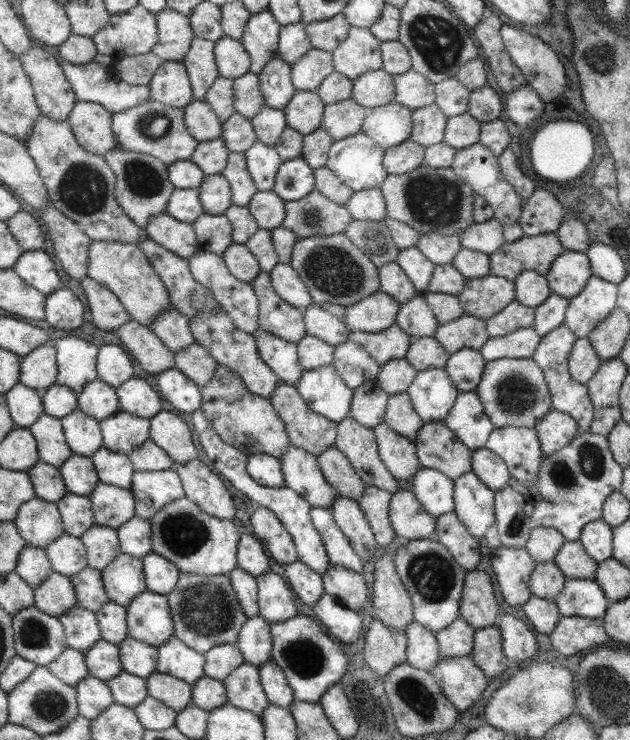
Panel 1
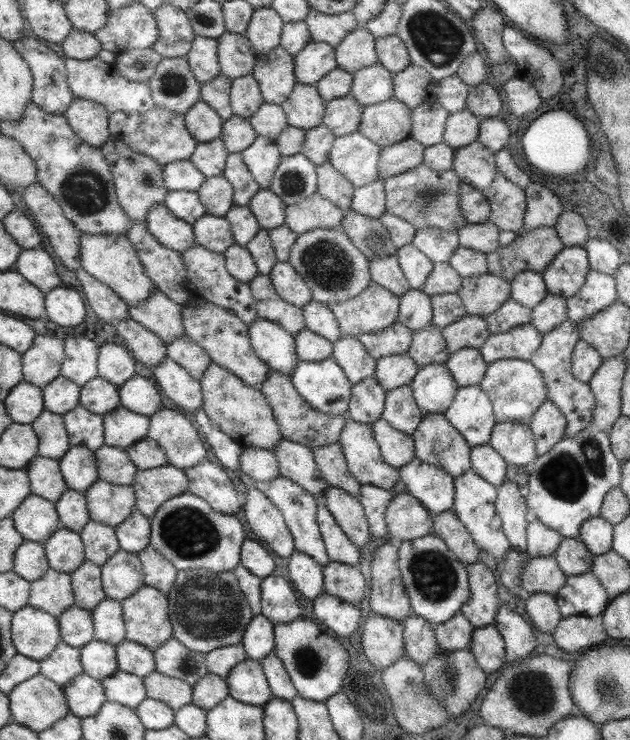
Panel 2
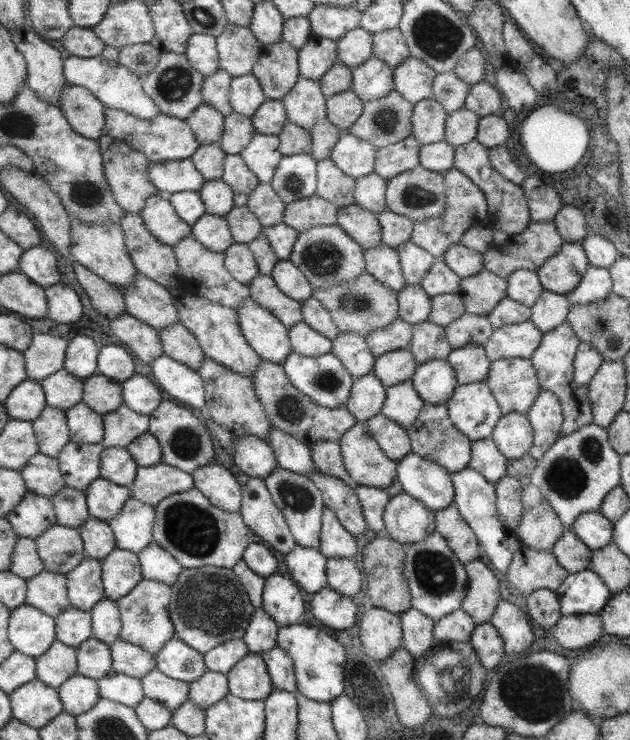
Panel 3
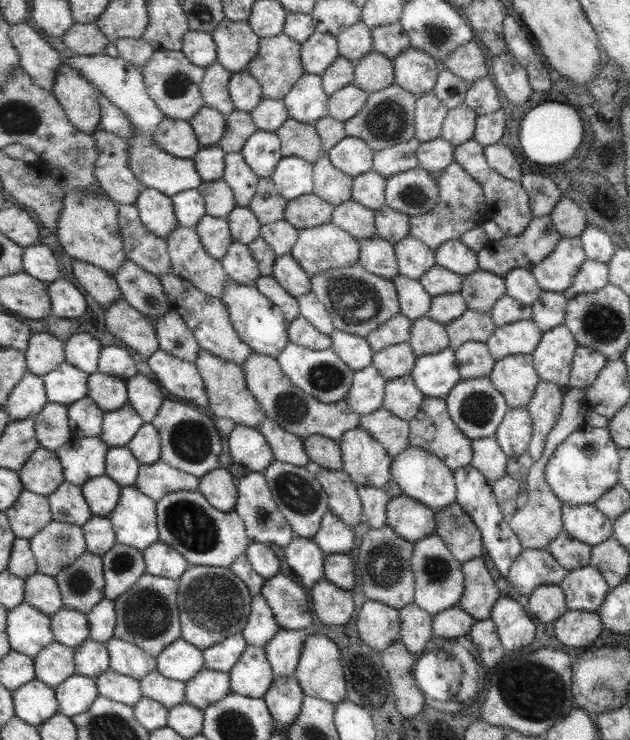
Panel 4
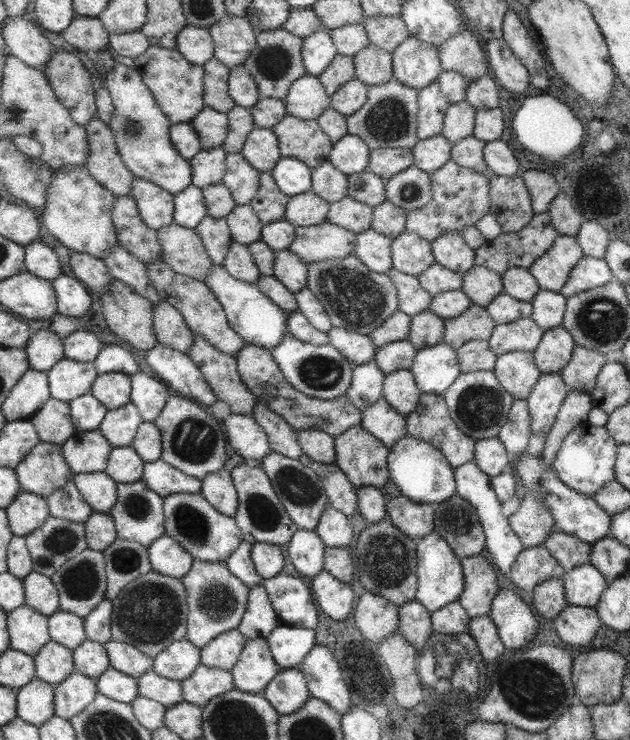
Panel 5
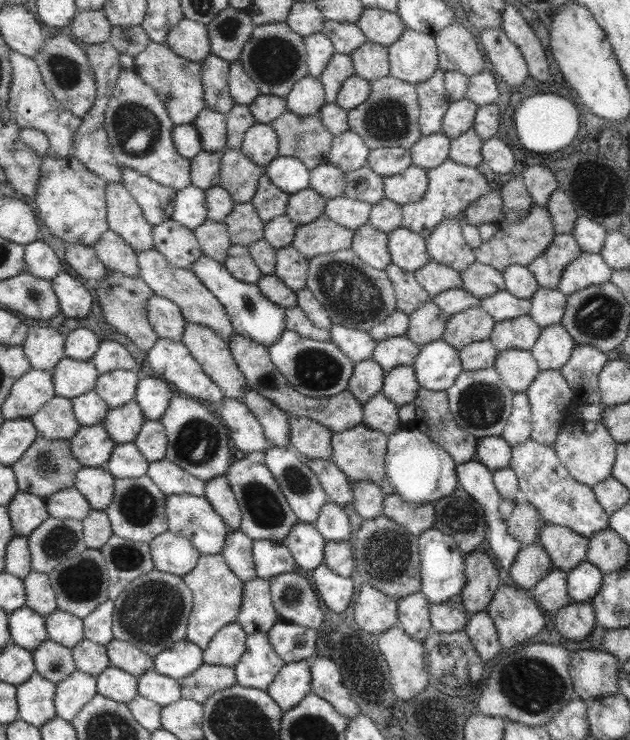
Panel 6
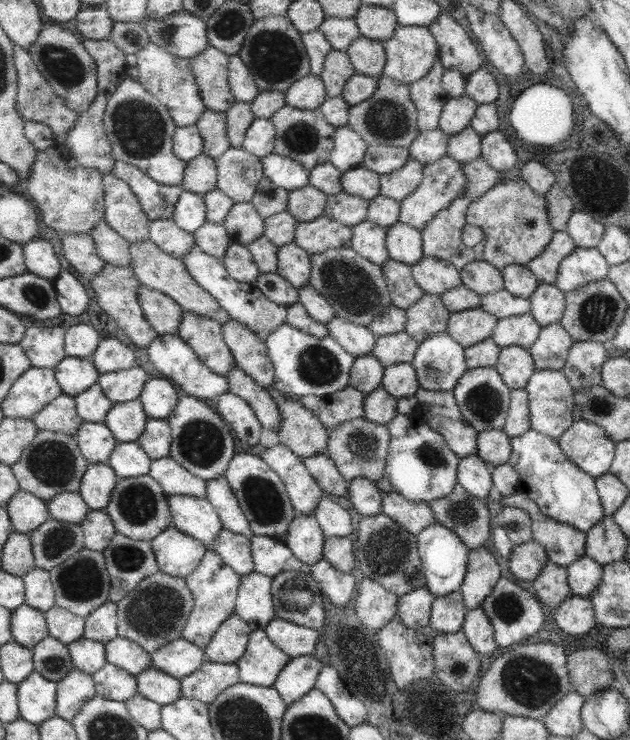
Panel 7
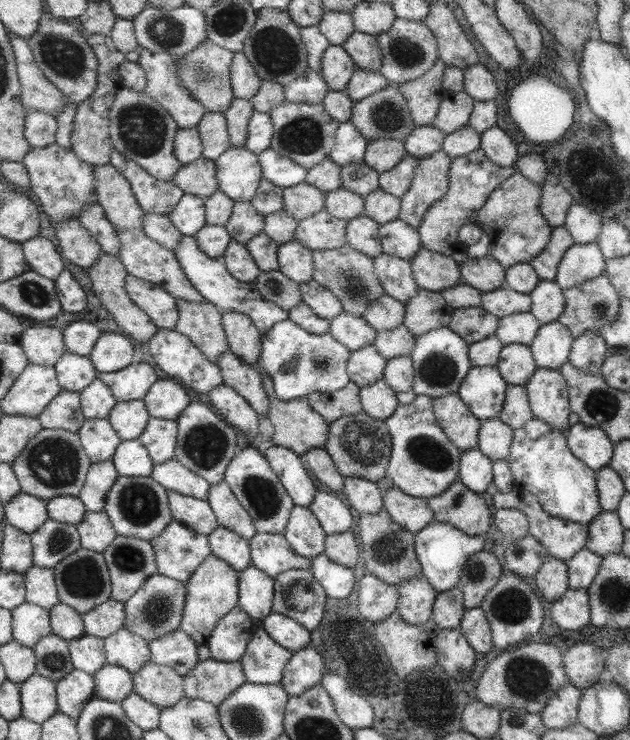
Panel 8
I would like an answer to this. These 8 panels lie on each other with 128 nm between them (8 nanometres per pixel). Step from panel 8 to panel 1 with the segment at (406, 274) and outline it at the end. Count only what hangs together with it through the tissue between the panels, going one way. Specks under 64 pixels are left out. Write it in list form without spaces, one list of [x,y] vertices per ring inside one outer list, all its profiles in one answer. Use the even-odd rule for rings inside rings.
[[[424,293],[401,305],[396,324],[413,338],[434,337],[441,325]]]

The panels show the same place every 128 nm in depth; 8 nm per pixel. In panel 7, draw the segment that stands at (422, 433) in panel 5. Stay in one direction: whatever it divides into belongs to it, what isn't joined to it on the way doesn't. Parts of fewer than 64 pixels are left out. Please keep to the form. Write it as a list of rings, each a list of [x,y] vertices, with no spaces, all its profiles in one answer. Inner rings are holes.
[[[420,388],[417,410],[425,422],[443,435],[461,458],[475,454],[475,430],[464,420],[463,411],[452,391]]]

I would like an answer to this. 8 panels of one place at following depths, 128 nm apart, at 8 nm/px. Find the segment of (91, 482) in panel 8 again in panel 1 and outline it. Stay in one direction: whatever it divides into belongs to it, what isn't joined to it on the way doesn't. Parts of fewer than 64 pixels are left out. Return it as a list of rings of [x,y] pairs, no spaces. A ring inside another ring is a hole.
[[[100,480],[89,498],[92,500],[97,525],[118,529],[136,516],[136,496],[125,487]]]

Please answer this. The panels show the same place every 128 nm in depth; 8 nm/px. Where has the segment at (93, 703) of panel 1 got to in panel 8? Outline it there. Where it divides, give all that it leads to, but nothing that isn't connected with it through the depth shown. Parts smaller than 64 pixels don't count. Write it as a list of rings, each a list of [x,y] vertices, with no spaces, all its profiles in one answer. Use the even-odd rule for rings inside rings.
[[[74,669],[56,682],[59,711],[78,719],[96,694],[96,678],[84,670]]]

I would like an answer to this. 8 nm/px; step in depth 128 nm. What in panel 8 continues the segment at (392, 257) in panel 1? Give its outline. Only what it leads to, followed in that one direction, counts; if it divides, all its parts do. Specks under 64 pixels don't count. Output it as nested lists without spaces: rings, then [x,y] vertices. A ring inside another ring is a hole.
[[[341,187],[327,193],[326,210],[346,221],[360,217],[365,212],[365,196]]]

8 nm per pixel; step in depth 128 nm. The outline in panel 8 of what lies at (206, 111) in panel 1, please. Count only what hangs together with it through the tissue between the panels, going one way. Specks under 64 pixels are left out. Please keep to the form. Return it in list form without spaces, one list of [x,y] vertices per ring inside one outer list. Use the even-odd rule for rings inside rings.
[[[206,112],[197,127],[204,143],[204,158],[216,162],[232,147],[228,118],[224,113]]]

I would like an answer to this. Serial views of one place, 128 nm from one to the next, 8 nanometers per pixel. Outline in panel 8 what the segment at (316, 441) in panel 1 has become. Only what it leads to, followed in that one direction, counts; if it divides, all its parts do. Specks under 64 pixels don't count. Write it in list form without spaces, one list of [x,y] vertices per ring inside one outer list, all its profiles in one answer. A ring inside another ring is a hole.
[[[224,311],[224,329],[228,335],[230,349],[248,364],[259,365],[263,351],[261,331],[248,314]],[[349,382],[343,390],[336,393],[313,393],[310,397],[312,408],[329,422],[340,420],[342,416],[356,415],[363,412],[360,387]]]

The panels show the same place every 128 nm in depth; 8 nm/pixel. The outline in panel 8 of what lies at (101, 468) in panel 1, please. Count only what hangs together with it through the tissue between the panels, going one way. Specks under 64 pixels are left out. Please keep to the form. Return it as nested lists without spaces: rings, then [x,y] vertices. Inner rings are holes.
[[[138,439],[121,443],[112,461],[120,475],[130,477],[151,477],[156,466],[148,447]]]

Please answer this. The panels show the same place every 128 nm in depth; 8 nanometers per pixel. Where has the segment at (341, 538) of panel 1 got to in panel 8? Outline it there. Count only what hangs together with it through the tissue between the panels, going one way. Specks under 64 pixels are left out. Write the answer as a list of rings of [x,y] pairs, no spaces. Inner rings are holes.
[[[318,490],[317,497],[308,508],[320,519],[321,526],[328,534],[347,532],[355,524],[355,516],[349,506],[333,494]]]

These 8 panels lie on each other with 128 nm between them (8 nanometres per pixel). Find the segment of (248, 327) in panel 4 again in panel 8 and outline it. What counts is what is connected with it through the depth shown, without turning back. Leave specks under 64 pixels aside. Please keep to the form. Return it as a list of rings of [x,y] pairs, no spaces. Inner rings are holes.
[[[187,236],[181,239],[181,245],[174,250],[177,258],[188,275],[193,286],[203,294],[207,301],[212,302],[215,306],[224,311],[237,311],[243,314],[248,314],[253,319],[253,323],[257,329],[264,335],[273,328],[278,322],[289,319],[289,311],[284,307],[279,306],[276,302],[266,299],[261,294],[256,281],[243,282],[241,279],[235,278],[223,259],[211,258],[205,251],[201,250],[196,236]]]

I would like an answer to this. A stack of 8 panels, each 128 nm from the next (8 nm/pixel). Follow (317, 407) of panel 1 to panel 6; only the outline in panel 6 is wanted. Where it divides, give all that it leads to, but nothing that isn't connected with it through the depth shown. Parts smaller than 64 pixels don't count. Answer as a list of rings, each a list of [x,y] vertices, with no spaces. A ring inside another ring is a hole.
[[[287,330],[269,347],[272,362],[288,379],[294,390],[313,398],[333,397],[348,390],[356,364],[336,342],[305,338],[296,330]]]

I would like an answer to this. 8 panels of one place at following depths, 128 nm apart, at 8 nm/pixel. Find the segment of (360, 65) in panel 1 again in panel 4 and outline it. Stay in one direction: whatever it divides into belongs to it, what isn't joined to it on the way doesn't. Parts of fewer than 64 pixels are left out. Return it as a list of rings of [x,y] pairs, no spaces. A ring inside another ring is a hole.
[[[363,21],[357,25],[349,26],[336,37],[340,47],[340,56],[349,58],[349,60],[357,62],[373,52],[372,29]]]

